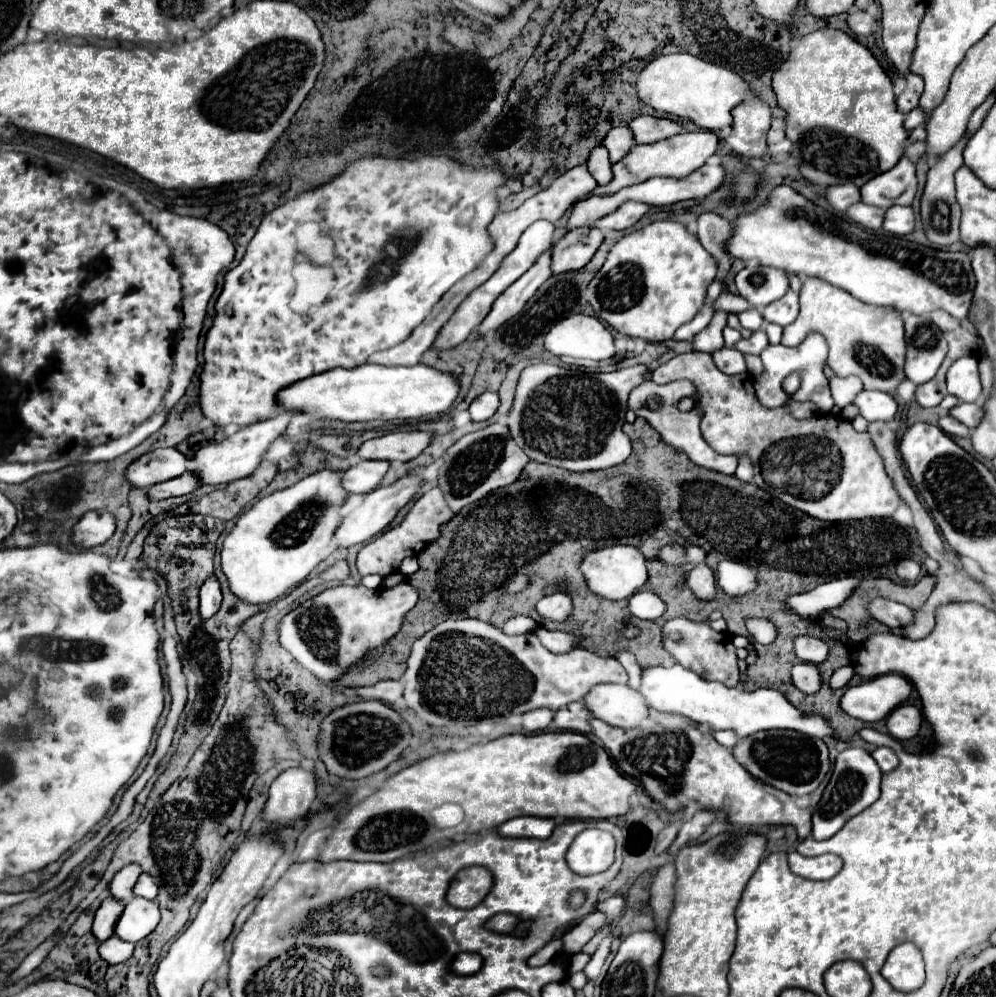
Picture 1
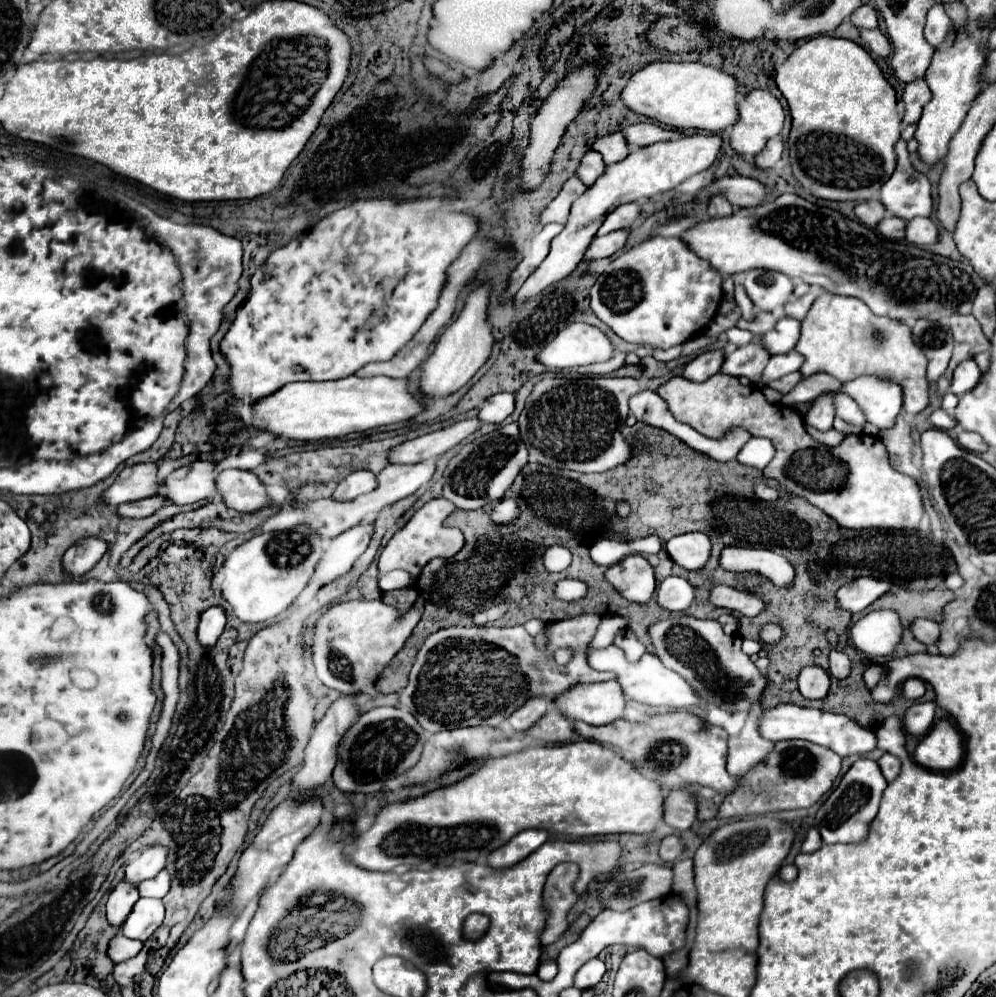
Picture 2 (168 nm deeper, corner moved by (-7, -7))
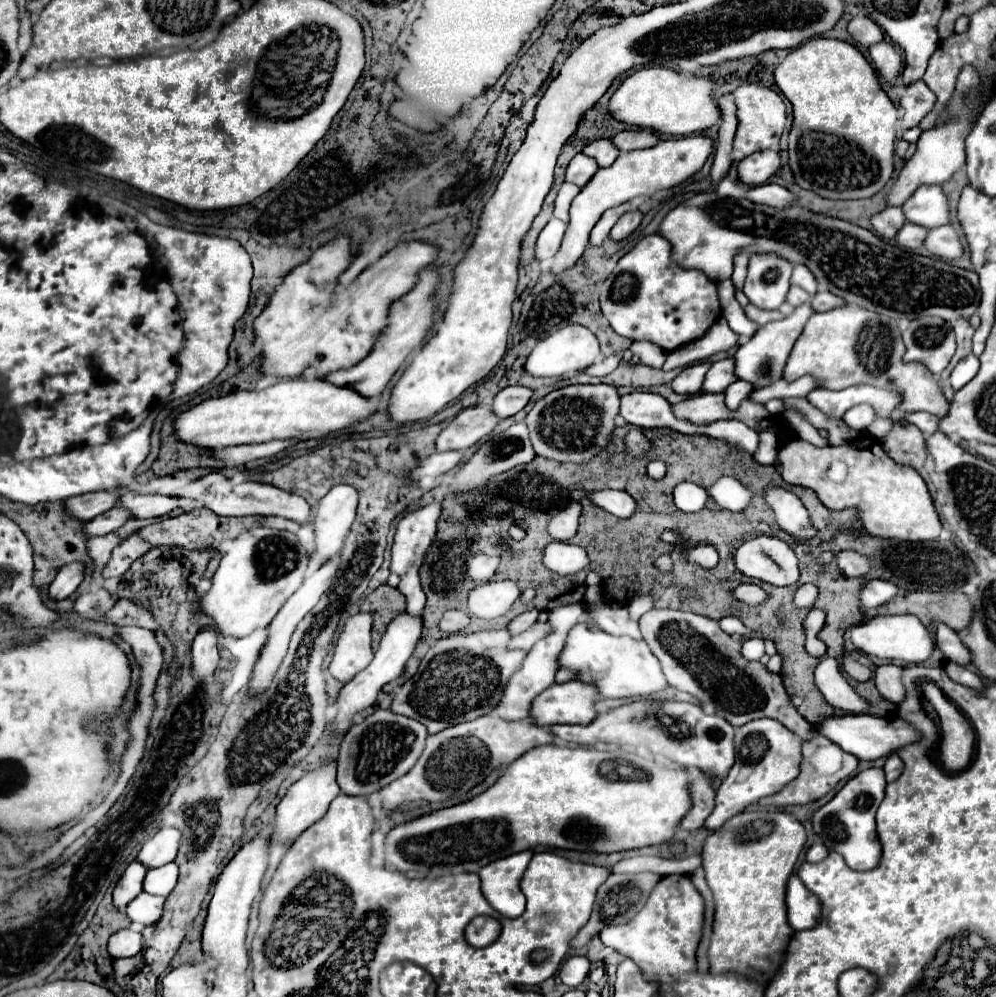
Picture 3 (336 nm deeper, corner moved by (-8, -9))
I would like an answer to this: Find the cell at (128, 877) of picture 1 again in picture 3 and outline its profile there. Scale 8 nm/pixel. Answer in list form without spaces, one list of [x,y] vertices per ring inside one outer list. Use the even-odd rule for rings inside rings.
[[[163,827],[161,831],[157,831],[155,837],[151,837],[143,845],[143,849],[137,855],[137,861],[147,869],[155,869],[171,863],[179,849],[179,835],[181,833],[175,827]]]

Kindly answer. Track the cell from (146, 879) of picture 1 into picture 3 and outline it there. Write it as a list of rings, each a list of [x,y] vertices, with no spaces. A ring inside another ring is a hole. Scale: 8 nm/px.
[[[169,863],[169,865],[157,867],[155,871],[147,871],[145,881],[143,881],[143,889],[151,895],[167,897],[173,891],[175,883],[177,883],[177,865]]]

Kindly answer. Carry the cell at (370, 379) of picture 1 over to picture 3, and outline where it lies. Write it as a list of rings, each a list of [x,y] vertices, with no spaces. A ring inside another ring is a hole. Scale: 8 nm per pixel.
[[[283,379],[263,391],[237,391],[227,397],[217,397],[217,399],[207,399],[193,409],[181,413],[175,419],[175,431],[177,437],[185,443],[199,445],[199,447],[233,447],[233,445],[249,445],[249,443],[267,443],[267,441],[289,441],[289,439],[299,439],[299,441],[309,441],[309,439],[321,439],[329,433],[341,431],[343,427],[349,427],[353,423],[363,423],[371,415],[375,415],[377,403],[369,397],[359,395],[353,389],[347,387],[337,387],[329,381],[319,381],[319,379]]]

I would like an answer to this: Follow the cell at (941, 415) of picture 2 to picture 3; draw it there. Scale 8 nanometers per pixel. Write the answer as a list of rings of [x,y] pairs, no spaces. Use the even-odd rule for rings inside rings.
[[[911,413],[905,415],[909,423],[915,423],[923,433],[935,433],[939,429],[939,417],[937,415],[927,415],[927,413]]]

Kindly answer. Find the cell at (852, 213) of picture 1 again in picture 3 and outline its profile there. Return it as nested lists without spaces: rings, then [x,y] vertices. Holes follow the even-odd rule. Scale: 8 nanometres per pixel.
[[[905,223],[905,225],[897,231],[895,241],[897,241],[901,247],[907,247],[907,249],[919,249],[919,247],[923,247],[925,235],[927,235],[927,229],[925,229],[925,227],[919,227],[919,225],[913,225],[913,223]]]

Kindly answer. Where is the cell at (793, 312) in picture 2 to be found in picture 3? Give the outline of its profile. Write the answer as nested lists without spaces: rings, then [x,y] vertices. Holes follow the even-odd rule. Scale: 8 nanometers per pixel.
[[[819,291],[813,299],[811,299],[811,307],[815,311],[827,311],[831,307],[837,307],[837,305],[843,305],[843,299],[835,299],[835,295],[827,293],[827,291]]]

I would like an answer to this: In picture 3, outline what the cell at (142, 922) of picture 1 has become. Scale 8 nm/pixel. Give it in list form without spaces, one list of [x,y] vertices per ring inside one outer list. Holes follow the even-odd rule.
[[[145,891],[127,905],[125,913],[131,919],[131,923],[135,927],[147,927],[147,925],[155,925],[161,919],[163,913],[163,897],[155,897],[155,895],[147,895]]]

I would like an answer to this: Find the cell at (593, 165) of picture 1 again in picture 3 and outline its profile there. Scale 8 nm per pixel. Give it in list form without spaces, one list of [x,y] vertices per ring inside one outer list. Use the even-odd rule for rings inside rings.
[[[579,153],[573,157],[573,161],[569,163],[567,167],[567,175],[565,175],[565,181],[569,183],[575,183],[577,187],[583,187],[587,181],[591,181],[591,177],[597,173],[597,161]]]

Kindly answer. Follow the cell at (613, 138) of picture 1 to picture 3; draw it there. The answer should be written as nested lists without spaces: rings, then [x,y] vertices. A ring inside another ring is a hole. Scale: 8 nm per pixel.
[[[597,139],[597,141],[591,141],[585,149],[583,149],[585,155],[597,159],[597,165],[599,167],[609,167],[613,165],[613,161],[619,157],[619,149],[615,149],[613,141],[611,139]]]

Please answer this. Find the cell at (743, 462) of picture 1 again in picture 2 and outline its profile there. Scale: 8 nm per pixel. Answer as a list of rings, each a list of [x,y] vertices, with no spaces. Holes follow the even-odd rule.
[[[752,437],[752,441],[748,441],[746,447],[742,447],[742,451],[738,453],[738,461],[756,469],[764,469],[770,461],[768,461],[768,447],[770,447],[770,461],[774,457],[774,445],[768,439],[756,439]]]

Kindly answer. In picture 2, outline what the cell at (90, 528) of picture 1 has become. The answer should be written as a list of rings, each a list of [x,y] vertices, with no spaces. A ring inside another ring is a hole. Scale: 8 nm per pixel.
[[[94,537],[80,539],[76,545],[72,545],[64,553],[62,565],[68,575],[82,577],[100,561],[100,557],[106,553],[106,549],[108,549],[108,543],[102,539],[94,539]]]

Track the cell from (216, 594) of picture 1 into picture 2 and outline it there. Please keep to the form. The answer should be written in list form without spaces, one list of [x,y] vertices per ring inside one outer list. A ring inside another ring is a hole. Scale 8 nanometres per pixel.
[[[210,607],[202,613],[198,625],[198,643],[202,647],[214,647],[226,625],[226,615],[222,607]]]

